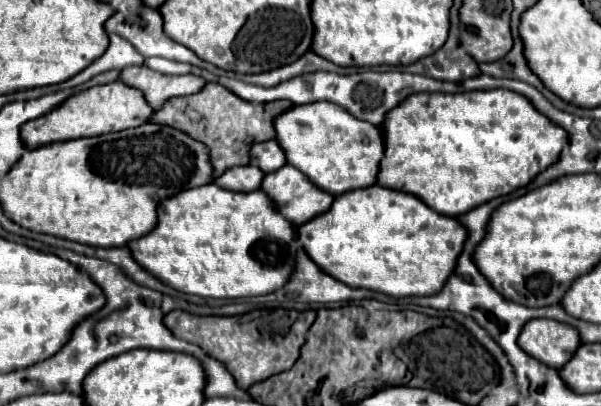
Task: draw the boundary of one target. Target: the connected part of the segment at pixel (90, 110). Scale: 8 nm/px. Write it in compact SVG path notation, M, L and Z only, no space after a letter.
M111 82L105 86L87 88L75 96L67 98L65 102L55 106L45 116L25 122L21 126L21 142L25 144L25 148L31 150L35 146L43 146L43 144L51 144L51 142L83 138L83 136L99 136L99 134L107 134L107 132L115 132L115 130L123 130L123 128L141 126L143 122L147 122L151 118L151 114L153 114L153 110L147 106L147 102L143 100L139 90L125 86L123 82Z

